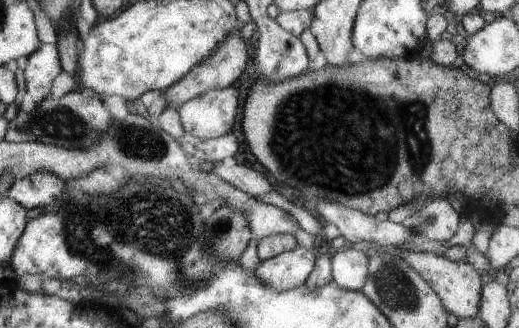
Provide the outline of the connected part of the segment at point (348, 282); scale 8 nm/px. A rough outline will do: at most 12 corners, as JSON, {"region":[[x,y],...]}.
{"region":[[353,248],[330,257],[332,281],[361,290],[368,257]]}

